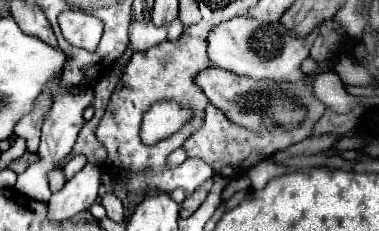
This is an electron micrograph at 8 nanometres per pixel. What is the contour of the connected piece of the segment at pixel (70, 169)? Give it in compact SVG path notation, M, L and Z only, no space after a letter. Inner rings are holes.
M76 155L73 157L73 159L71 159L71 161L69 161L69 163L67 163L67 165L65 165L65 167L63 167L65 177L67 177L67 179L71 179L71 177L73 177L77 171L81 171L81 169L83 169L86 163L87 159L84 155Z

